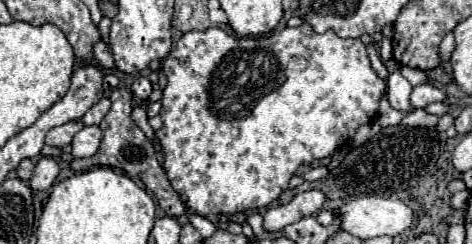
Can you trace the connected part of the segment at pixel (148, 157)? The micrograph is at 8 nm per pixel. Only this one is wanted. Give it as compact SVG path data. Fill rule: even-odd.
M115 88L109 96L111 100L111 110L107 112L107 116L101 120L99 128L103 132L103 140L101 140L101 148L95 156L85 158L85 160L73 160L71 162L71 170L89 170L91 166L111 166L111 168L121 168L127 176L131 178L139 178L145 188L149 188L155 198L159 200L159 206L165 208L165 212L169 216L181 216L185 212L185 206L179 198L179 194L173 190L163 166L159 164L159 156L153 148L153 144L147 140L147 136L141 132L141 128L131 120L131 98L133 94L125 88Z

